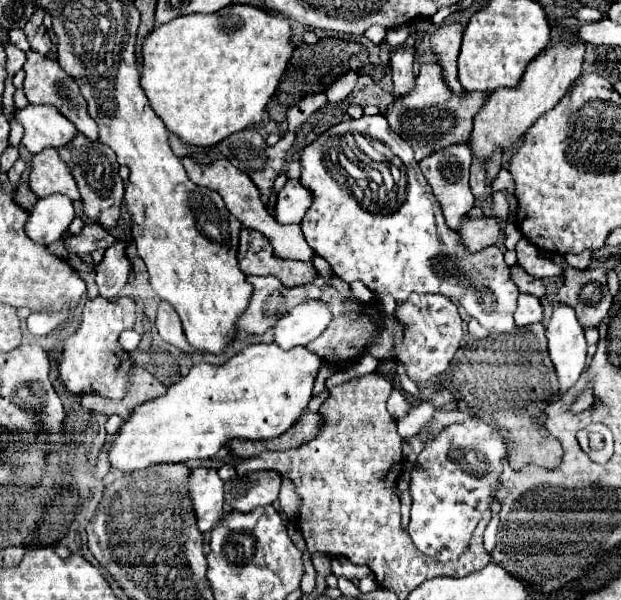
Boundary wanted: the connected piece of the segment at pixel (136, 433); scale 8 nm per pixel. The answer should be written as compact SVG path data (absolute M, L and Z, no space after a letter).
M275 343L249 345L239 355L231 357L223 365L197 363L189 375L171 385L165 395L139 405L137 411L121 425L117 439L109 451L109 463L113 469L129 475L137 469L147 469L155 463L181 463L191 459L211 459L231 439L273 439L285 433L311 401L313 381L323 361L307 347L293 347L283 351Z

